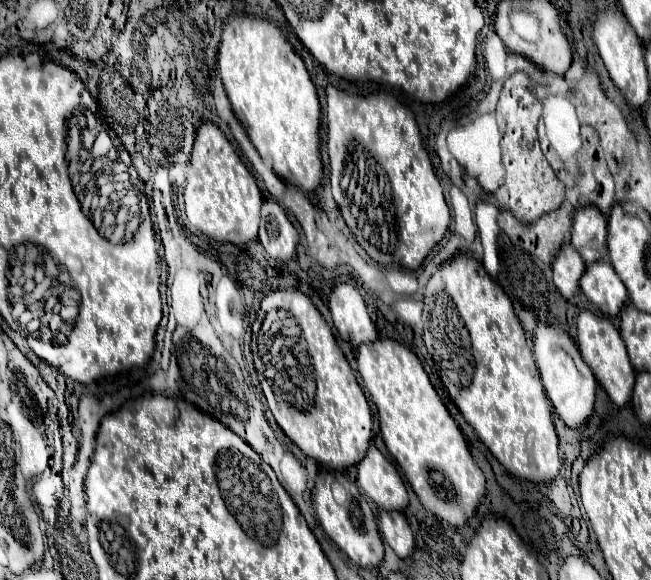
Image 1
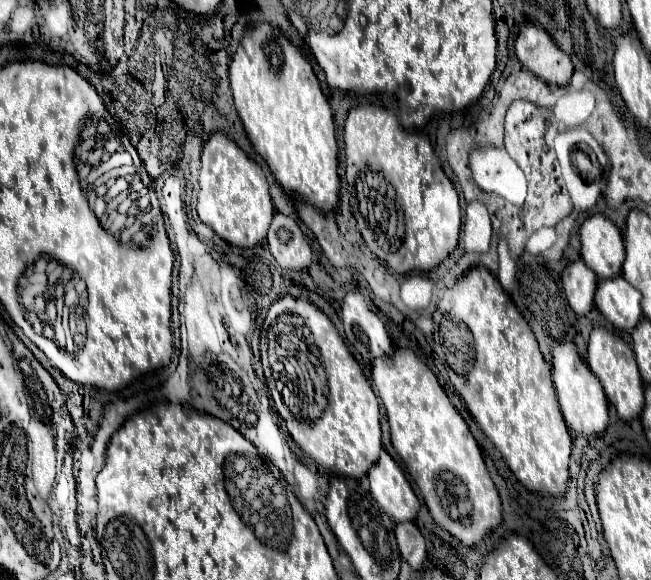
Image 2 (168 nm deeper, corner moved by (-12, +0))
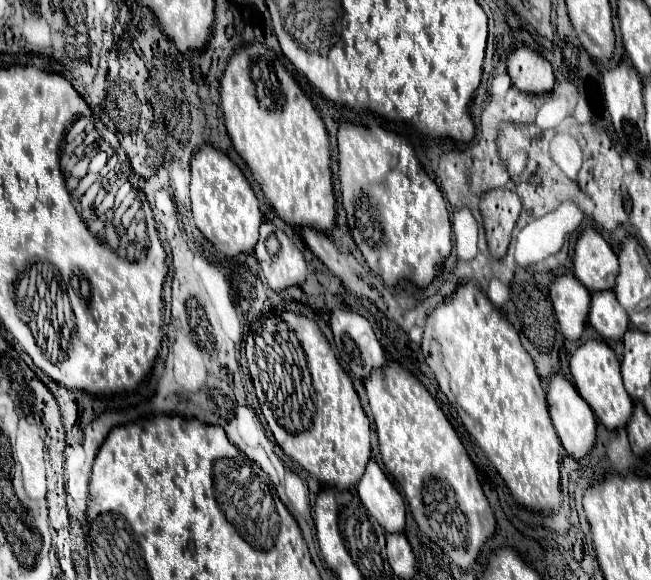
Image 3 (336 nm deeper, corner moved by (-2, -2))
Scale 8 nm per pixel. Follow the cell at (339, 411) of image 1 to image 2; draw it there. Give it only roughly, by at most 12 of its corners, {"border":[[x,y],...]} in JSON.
{"border":[[278,299],[320,349],[328,405],[300,421],[268,387],[296,445],[360,479],[378,461],[380,403],[334,323],[308,299]]}

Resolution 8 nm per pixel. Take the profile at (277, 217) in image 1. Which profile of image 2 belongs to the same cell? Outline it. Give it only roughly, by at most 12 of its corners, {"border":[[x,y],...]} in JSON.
{"border":[[282,213],[268,247],[282,269],[306,269],[312,249],[298,223]]}

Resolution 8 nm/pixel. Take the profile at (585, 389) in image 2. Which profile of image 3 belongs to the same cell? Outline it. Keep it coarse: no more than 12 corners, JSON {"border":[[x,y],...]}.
{"border":[[564,375],[548,399],[560,443],[576,461],[596,437],[596,417]]}

